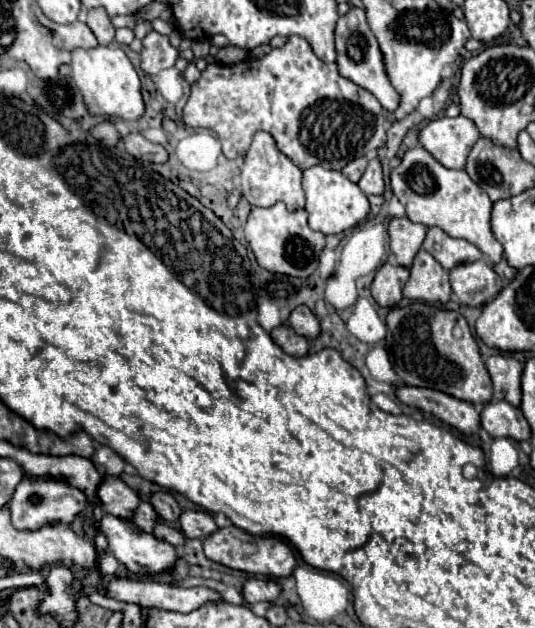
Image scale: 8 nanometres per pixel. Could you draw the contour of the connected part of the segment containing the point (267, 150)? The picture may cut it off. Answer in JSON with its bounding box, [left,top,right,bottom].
[241,131,305,211]

